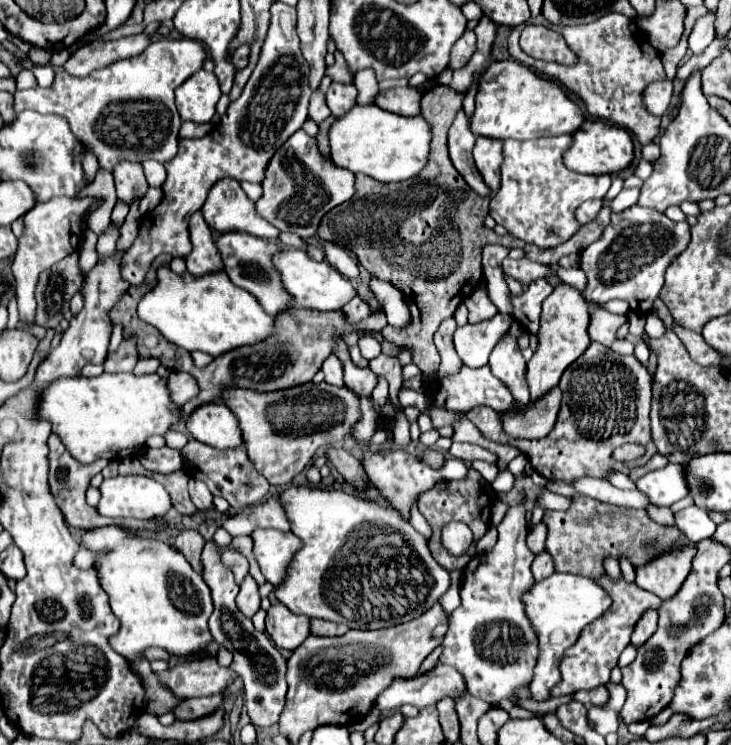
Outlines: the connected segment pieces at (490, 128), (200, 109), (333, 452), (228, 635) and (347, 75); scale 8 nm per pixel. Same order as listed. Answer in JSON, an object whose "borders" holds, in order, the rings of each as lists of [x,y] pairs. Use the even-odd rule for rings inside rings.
{"borders":[[[[508,59],[490,63],[480,77],[476,93],[476,109],[472,115],[470,131],[476,137],[488,139],[536,139],[546,135],[566,135],[574,133],[584,121],[578,103],[570,101],[566,91],[554,83],[536,75],[522,63]]],[[[198,71],[176,87],[176,107],[182,121],[208,123],[220,99],[220,87],[214,73]]],[[[336,447],[328,449],[326,455],[328,455],[328,461],[334,465],[334,469],[344,477],[344,481],[348,485],[354,487],[356,493],[364,493],[368,489],[368,475],[356,457],[352,457],[348,451],[336,449]]],[[[208,541],[202,551],[202,565],[204,565],[204,581],[212,591],[212,601],[214,601],[214,613],[210,617],[210,631],[212,637],[224,645],[232,655],[232,665],[242,679],[244,679],[244,689],[246,689],[246,709],[250,715],[252,725],[258,727],[270,727],[278,723],[278,717],[284,709],[284,691],[286,691],[286,659],[278,651],[278,647],[272,643],[272,639],[266,633],[258,633],[252,625],[250,619],[246,619],[238,609],[236,609],[236,595],[238,595],[238,585],[234,581],[234,575],[230,569],[226,569],[220,561],[218,547]]],[[[336,51],[334,57],[336,57],[336,63],[326,69],[328,77],[332,77],[332,81],[338,81],[338,83],[352,83],[354,77],[352,77],[352,73],[348,69],[348,63],[346,63],[344,55],[340,51]]]]}

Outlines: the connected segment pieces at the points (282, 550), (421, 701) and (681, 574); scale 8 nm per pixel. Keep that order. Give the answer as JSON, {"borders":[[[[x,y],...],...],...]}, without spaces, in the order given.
{"borders":[[[[258,529],[252,533],[252,541],[254,541],[254,557],[260,565],[260,571],[262,575],[272,583],[272,585],[278,585],[282,581],[282,575],[284,575],[284,569],[286,569],[286,563],[290,563],[292,559],[292,553],[302,547],[300,545],[300,539],[294,537],[290,531],[284,533],[284,531],[278,531],[278,529]]],[[[436,665],[434,669],[416,675],[412,679],[394,679],[390,687],[386,687],[374,701],[376,709],[392,709],[402,707],[404,703],[412,703],[416,707],[434,705],[444,695],[454,697],[454,691],[464,691],[462,675],[454,671],[450,665]]],[[[674,547],[660,557],[644,563],[636,569],[636,585],[658,595],[660,599],[670,599],[690,573],[696,547]]]]}

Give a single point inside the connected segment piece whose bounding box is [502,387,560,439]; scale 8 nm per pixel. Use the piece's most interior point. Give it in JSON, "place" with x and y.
{"place":[537,420]}

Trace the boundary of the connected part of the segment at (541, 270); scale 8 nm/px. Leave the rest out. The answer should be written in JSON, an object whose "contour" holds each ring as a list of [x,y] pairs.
{"contour":[[[506,257],[502,261],[502,269],[506,275],[514,277],[516,281],[520,281],[524,287],[528,287],[530,283],[534,283],[538,277],[546,277],[546,275],[554,275],[550,271],[550,267],[546,265],[540,265],[540,263],[534,263],[530,259],[520,259],[520,261],[514,261],[510,257]]]}

